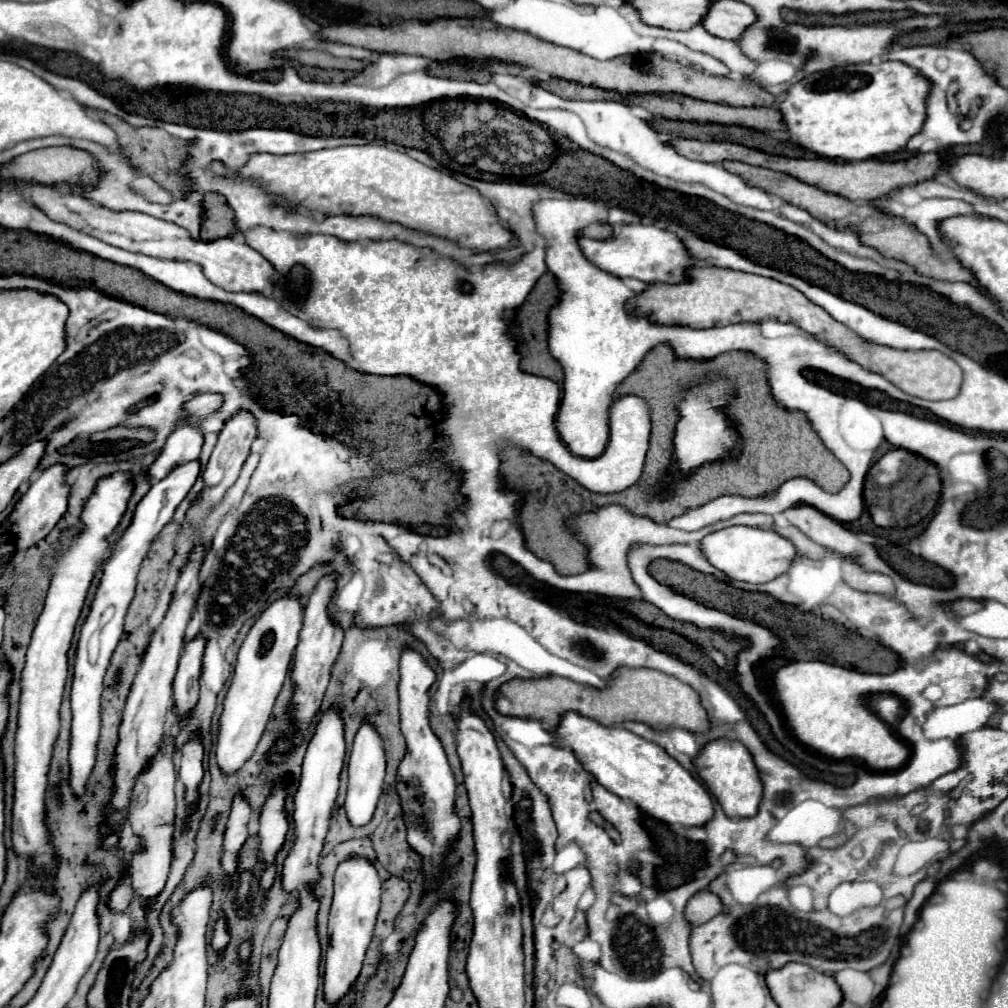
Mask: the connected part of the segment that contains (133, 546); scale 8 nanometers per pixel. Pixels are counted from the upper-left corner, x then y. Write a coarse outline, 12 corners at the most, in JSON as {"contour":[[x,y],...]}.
{"contour":[[174,468],[136,504],[80,628],[68,762],[86,794],[102,680],[152,540],[198,476]]}

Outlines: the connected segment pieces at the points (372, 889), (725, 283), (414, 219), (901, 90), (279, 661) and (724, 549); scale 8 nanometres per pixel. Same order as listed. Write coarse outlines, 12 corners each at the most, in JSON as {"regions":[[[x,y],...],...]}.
{"regions":[[[366,856],[336,870],[324,994],[338,1002],[360,974],[380,912]],[[718,266],[626,302],[664,326],[792,324],[924,400],[954,398],[938,350],[864,340],[796,288]],[[386,146],[256,154],[316,212],[378,214],[472,250],[510,240],[474,188]],[[846,64],[786,90],[790,142],[824,158],[896,152],[930,84]],[[300,600],[264,608],[222,702],[216,764],[254,754],[288,676]],[[730,526],[700,540],[732,580],[770,582],[796,550],[772,530]]]}

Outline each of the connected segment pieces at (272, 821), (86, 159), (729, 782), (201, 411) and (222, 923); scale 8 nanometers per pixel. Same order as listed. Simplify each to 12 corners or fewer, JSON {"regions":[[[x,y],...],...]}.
{"regions":[[[282,788],[262,808],[262,888],[274,882],[274,856],[284,844],[288,816]],[[42,148],[4,164],[8,176],[64,184],[88,178],[86,152]],[[706,742],[696,774],[726,816],[760,804],[760,778],[744,744]],[[200,394],[186,404],[194,416],[212,414],[222,406],[216,394]],[[226,920],[214,926],[212,946],[216,950],[226,948],[230,936]]]}

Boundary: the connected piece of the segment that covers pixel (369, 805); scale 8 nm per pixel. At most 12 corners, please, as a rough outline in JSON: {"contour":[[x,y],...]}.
{"contour":[[364,722],[348,762],[344,808],[352,826],[372,820],[382,794],[382,740]]}

